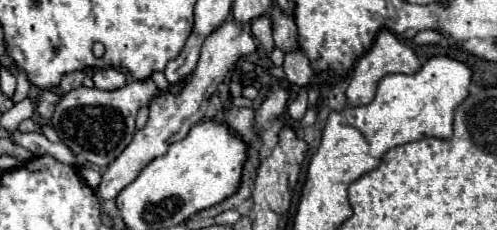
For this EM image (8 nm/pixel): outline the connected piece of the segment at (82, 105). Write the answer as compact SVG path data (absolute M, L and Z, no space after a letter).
M133 81L115 91L101 91L95 87L77 87L67 93L61 93L59 103L55 105L51 125L61 137L61 141L75 153L87 159L89 163L107 167L133 139L135 133L135 115L141 105L145 105L145 97L153 97L157 93L157 85L147 81Z

